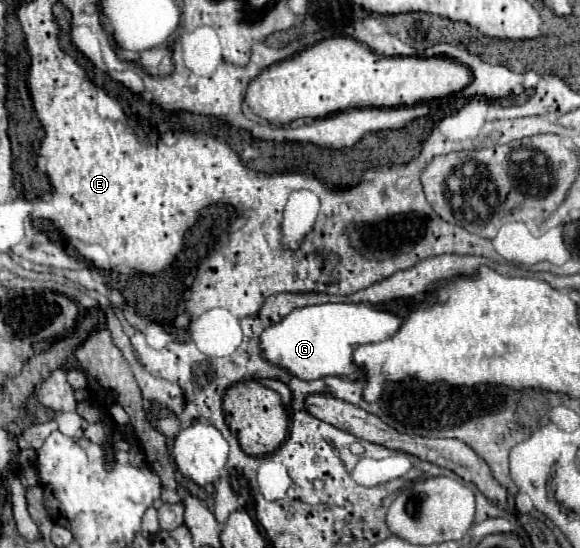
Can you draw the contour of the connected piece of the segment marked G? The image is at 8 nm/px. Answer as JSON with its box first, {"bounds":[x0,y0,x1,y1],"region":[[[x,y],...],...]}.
{"bounds":[260,303,402,381],"region":[[[326,303],[294,309],[280,323],[264,329],[260,347],[270,363],[288,369],[292,375],[312,381],[328,375],[354,377],[360,367],[352,361],[352,353],[358,345],[372,341],[384,341],[392,337],[402,325],[402,319],[390,311],[376,309],[368,303]]]}

